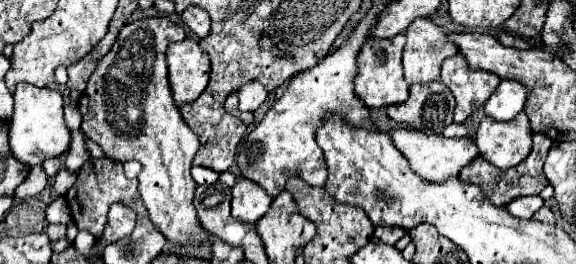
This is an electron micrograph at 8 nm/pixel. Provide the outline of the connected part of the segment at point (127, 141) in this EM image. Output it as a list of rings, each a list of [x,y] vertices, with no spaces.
[[[170,17],[138,19],[124,25],[112,49],[90,75],[88,87],[78,101],[82,133],[98,143],[107,158],[142,163],[138,191],[152,223],[174,245],[188,245],[210,237],[200,227],[192,205],[196,183],[190,177],[190,167],[198,151],[198,137],[182,121],[168,81],[166,50],[170,43],[184,39],[186,29]]]

